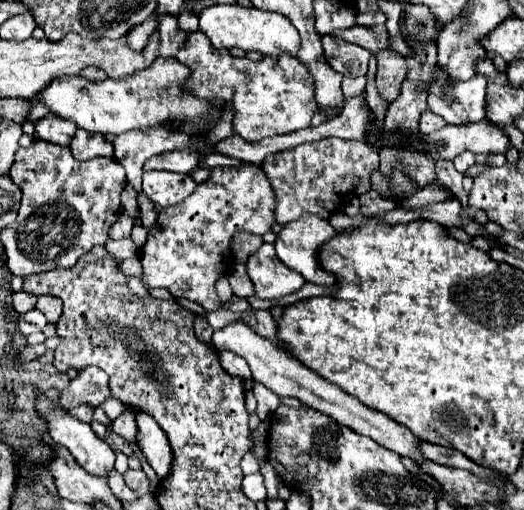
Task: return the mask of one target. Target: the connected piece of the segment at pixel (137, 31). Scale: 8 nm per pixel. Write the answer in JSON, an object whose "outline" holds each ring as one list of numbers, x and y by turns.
{"outline":[[150,16,150,20,144,20,144,24,140,24,138,28,134,28,130,32,130,40,128,40,130,48,142,50,146,46,146,40,150,38,150,32,154,32,156,26,158,26,158,22,154,20,154,16]]}

